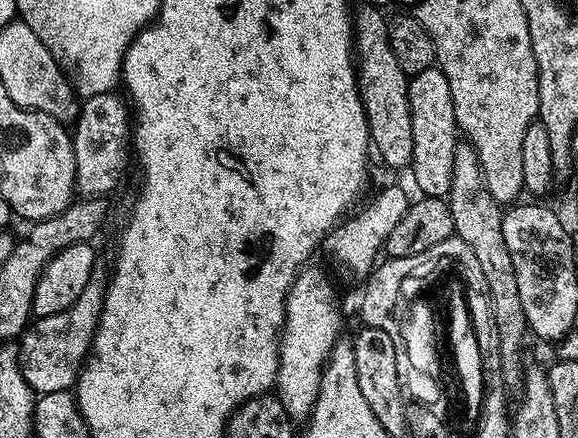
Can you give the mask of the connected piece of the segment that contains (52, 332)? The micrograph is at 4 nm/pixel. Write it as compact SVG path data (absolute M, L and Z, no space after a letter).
M101 268L94 269L92 280L87 288L83 288L83 292L79 292L79 300L75 300L71 308L46 318L37 318L20 335L17 362L21 366L23 380L27 380L34 395L69 390L76 383L81 363L93 344L93 333L97 331L97 321L105 303L106 285L106 271L104 274Z

